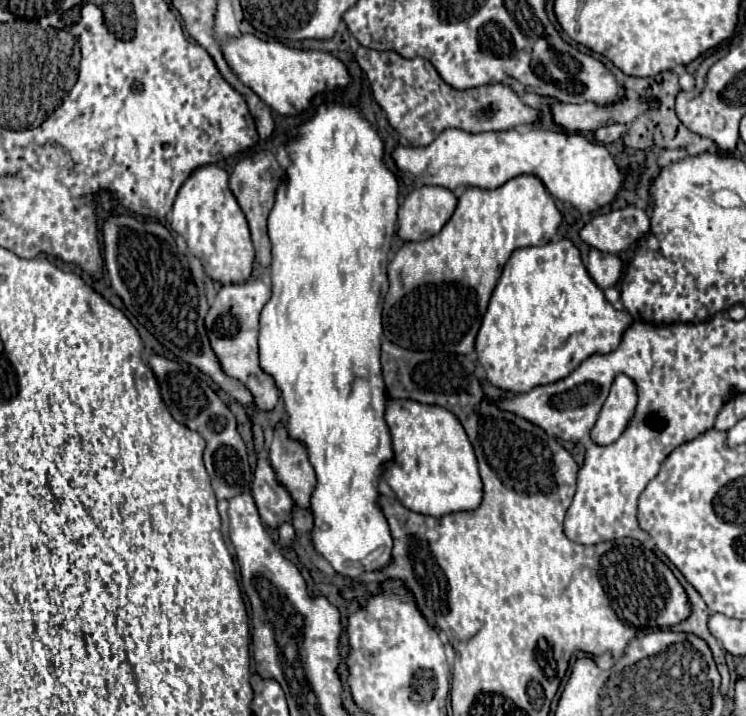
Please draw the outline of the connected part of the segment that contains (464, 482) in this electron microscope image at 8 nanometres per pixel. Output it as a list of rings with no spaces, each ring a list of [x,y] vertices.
[[[389,400],[385,420],[391,430],[395,458],[385,464],[383,478],[403,506],[433,518],[479,508],[483,500],[483,482],[477,458],[455,414],[441,406]]]

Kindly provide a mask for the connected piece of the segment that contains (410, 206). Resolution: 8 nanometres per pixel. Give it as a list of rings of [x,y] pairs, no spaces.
[[[443,186],[415,188],[399,208],[399,236],[403,240],[427,240],[453,216],[457,196]]]

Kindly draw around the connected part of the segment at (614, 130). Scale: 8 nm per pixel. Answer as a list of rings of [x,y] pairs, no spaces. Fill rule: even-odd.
[[[605,126],[605,128],[599,128],[593,134],[593,142],[607,146],[607,144],[619,140],[619,136],[621,136],[623,130],[625,130],[625,126]]]

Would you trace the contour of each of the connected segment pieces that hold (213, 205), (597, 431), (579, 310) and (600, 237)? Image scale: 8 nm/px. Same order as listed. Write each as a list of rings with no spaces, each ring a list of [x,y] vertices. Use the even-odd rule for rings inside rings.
[[[203,166],[195,170],[181,186],[173,210],[171,228],[181,234],[193,256],[199,256],[205,274],[223,284],[245,282],[253,270],[253,243],[243,210],[227,184],[227,172],[219,166]]]
[[[617,376],[611,392],[599,412],[599,418],[591,430],[591,438],[599,446],[613,444],[627,424],[631,422],[637,408],[637,386],[627,376]]]
[[[559,240],[555,244],[549,242],[545,246],[519,248],[511,254],[477,332],[475,352],[491,386],[523,394],[535,386],[553,384],[567,378],[583,360],[593,354],[613,352],[631,324],[633,318],[625,310],[615,310],[605,300],[603,290],[587,274],[581,254],[573,242]]]
[[[625,206],[607,214],[593,216],[579,232],[581,240],[601,252],[619,254],[627,250],[649,230],[649,218],[645,210]]]

